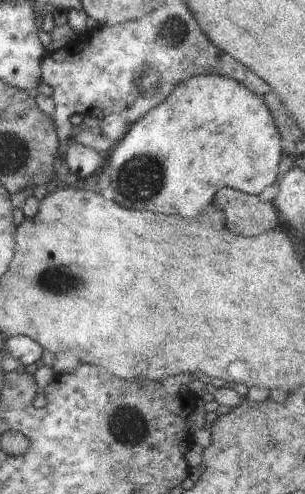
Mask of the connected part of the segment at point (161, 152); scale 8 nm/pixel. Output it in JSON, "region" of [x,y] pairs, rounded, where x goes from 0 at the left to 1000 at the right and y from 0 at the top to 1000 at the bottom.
{"region":[[[705,150],[649,152],[639,156],[623,156],[613,164],[580,168],[580,176],[564,180],[564,186],[518,215],[508,215],[498,223],[492,223],[492,227],[482,227],[472,235],[462,235],[452,243],[446,243],[446,247],[436,247],[420,255],[420,263],[410,267],[400,283],[390,283],[367,300],[367,306],[351,312],[344,344],[354,356],[348,356],[348,360],[354,368],[361,368],[361,377],[367,377],[367,385],[374,385],[374,405],[380,405],[393,417],[420,417],[420,421],[446,421],[446,425],[492,425],[492,429],[570,429],[570,409],[577,409],[577,425],[584,425],[584,429],[656,429],[656,421],[669,421],[675,413],[689,413],[689,409],[695,409],[695,397],[715,389],[715,381],[731,383],[741,381],[741,377],[754,377],[757,383],[816,395],[846,395],[866,385],[866,381],[879,381],[879,377],[898,372],[905,368],[905,354],[911,350],[911,332],[918,332],[918,326],[934,314],[928,310],[928,294],[931,283],[921,279],[918,269],[911,269],[911,261],[898,251],[885,225],[866,209],[862,194],[839,190],[833,184],[807,178],[807,174],[800,174],[800,170],[790,166],[744,154]]]}

